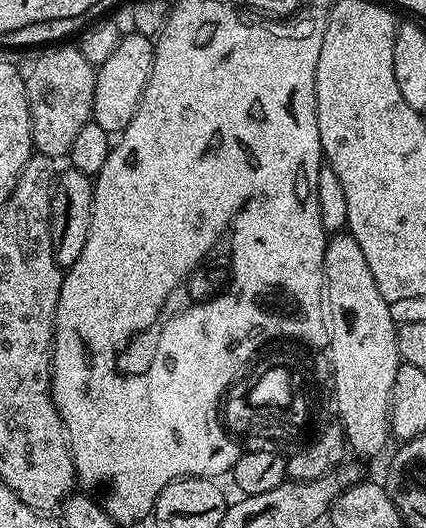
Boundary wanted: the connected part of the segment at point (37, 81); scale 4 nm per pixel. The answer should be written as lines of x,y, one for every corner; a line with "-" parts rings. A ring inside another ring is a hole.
63,43
40,53
43,54
25,73
31,116
31,144
34,152
43,153
46,157
66,158
81,127
91,121
96,66
91,65
89,59
85,59
79,48
71,43

